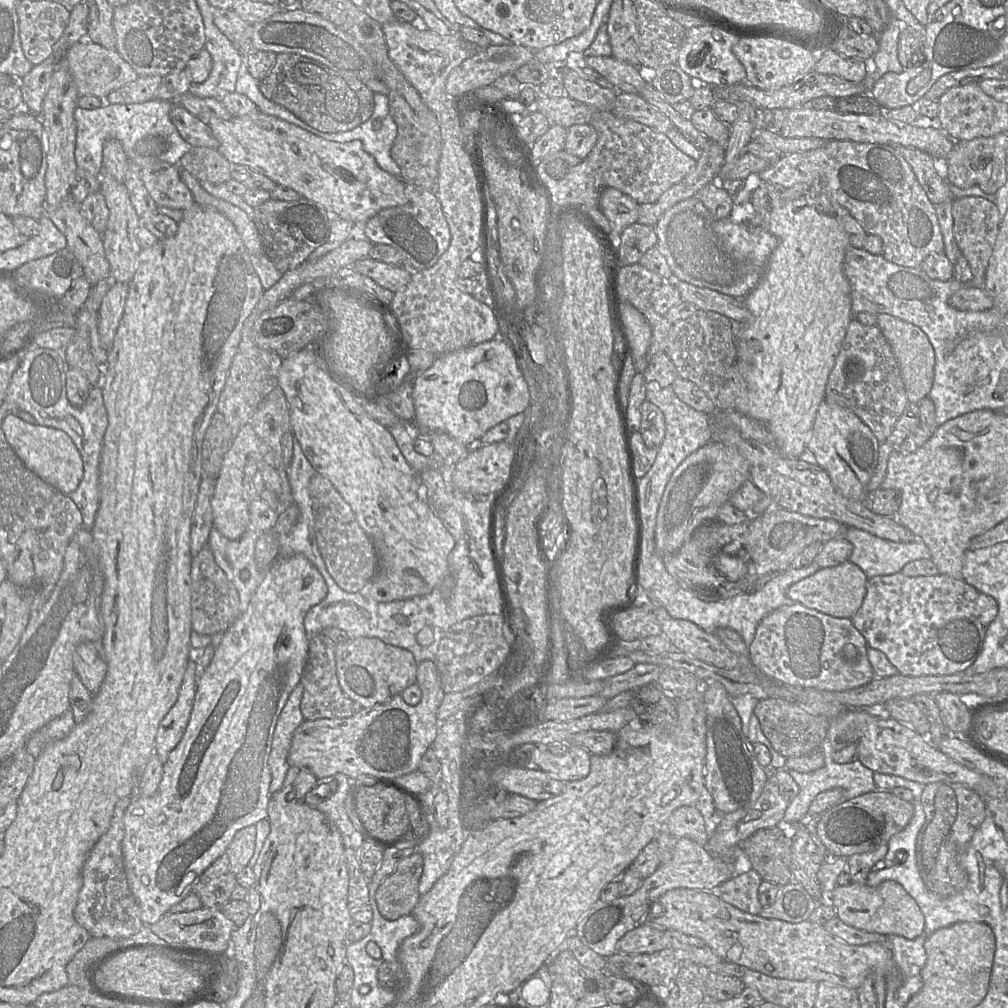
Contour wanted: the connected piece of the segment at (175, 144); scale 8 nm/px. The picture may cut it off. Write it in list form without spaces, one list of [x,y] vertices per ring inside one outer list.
[[[154,98],[135,104],[109,104],[104,101],[104,104],[96,109],[83,109],[77,106],[74,118],[77,127],[75,158],[78,167],[100,178],[103,147],[111,138],[119,140],[130,161],[141,167],[156,161],[178,166],[180,158],[192,146],[180,136],[170,120],[172,105],[172,101]]]

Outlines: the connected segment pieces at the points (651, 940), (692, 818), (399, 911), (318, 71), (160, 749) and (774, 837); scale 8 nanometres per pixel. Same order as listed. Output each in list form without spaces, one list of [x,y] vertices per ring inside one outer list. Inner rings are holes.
[[[641,925],[627,932],[617,943],[617,953],[654,953],[666,948],[665,930]]]
[[[694,805],[674,810],[665,822],[665,831],[674,838],[686,837],[703,847],[709,840],[704,818]]]
[[[421,853],[403,858],[394,872],[378,886],[374,899],[384,918],[392,921],[412,914],[420,897],[419,881],[423,863]]]
[[[277,54],[275,65],[259,81],[259,89],[268,100],[325,133],[352,130],[368,120],[374,109],[374,92],[361,80],[297,54]]]
[[[191,659],[183,676],[175,704],[161,720],[156,738],[155,751],[164,764],[170,752],[179,744],[187,728],[196,694],[195,662]]]
[[[780,828],[761,829],[740,847],[747,853],[752,869],[763,880],[779,887],[794,881],[791,871],[792,840]]]

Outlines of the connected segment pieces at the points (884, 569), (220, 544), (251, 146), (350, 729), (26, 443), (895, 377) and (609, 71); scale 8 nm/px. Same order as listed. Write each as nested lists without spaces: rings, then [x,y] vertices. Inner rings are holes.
[[[848,527],[844,537],[853,545],[849,561],[856,564],[868,579],[875,576],[895,574],[911,561],[931,558],[929,548],[921,540],[898,543],[879,538],[855,527]]]
[[[214,526],[210,531],[208,547],[215,562],[239,592],[241,613],[247,609],[265,576],[266,570],[259,570],[255,561],[255,546],[261,533],[263,532],[248,528],[240,539],[231,540],[224,537]],[[244,569],[250,571],[249,581],[244,581],[241,577]]]
[[[261,111],[229,120],[210,118],[207,125],[219,141],[218,151],[231,163],[245,165],[269,177],[277,185],[289,187],[301,197],[321,205],[329,214],[364,225],[380,211],[408,203],[405,182],[382,170],[373,156],[365,152],[360,140],[339,143],[325,140],[285,120]]]
[[[423,661],[418,665],[417,683],[422,691],[422,700],[418,705],[408,705],[401,695],[386,703],[372,708],[362,708],[360,712],[348,718],[305,720],[294,732],[288,753],[290,766],[310,769],[319,778],[343,773],[350,779],[363,775],[397,778],[420,768],[427,749],[434,742],[439,729],[438,709],[446,695],[441,684],[437,665],[433,661]]]
[[[13,414],[3,419],[1,427],[9,445],[30,471],[64,494],[71,494],[78,488],[84,475],[83,460],[76,445],[64,431],[29,423]]]
[[[856,318],[850,321],[835,365],[828,377],[825,401],[850,409],[870,428],[880,443],[887,441],[909,401],[896,357],[877,325],[863,325]]]
[[[586,56],[586,64],[610,81],[617,92],[639,94],[647,84],[636,66],[613,56]]]

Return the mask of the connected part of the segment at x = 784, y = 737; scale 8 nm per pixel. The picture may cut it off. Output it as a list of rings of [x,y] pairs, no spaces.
[[[767,698],[759,700],[754,708],[763,734],[771,746],[785,758],[800,757],[819,751],[827,738],[830,719],[807,713],[798,704],[780,699]]]

